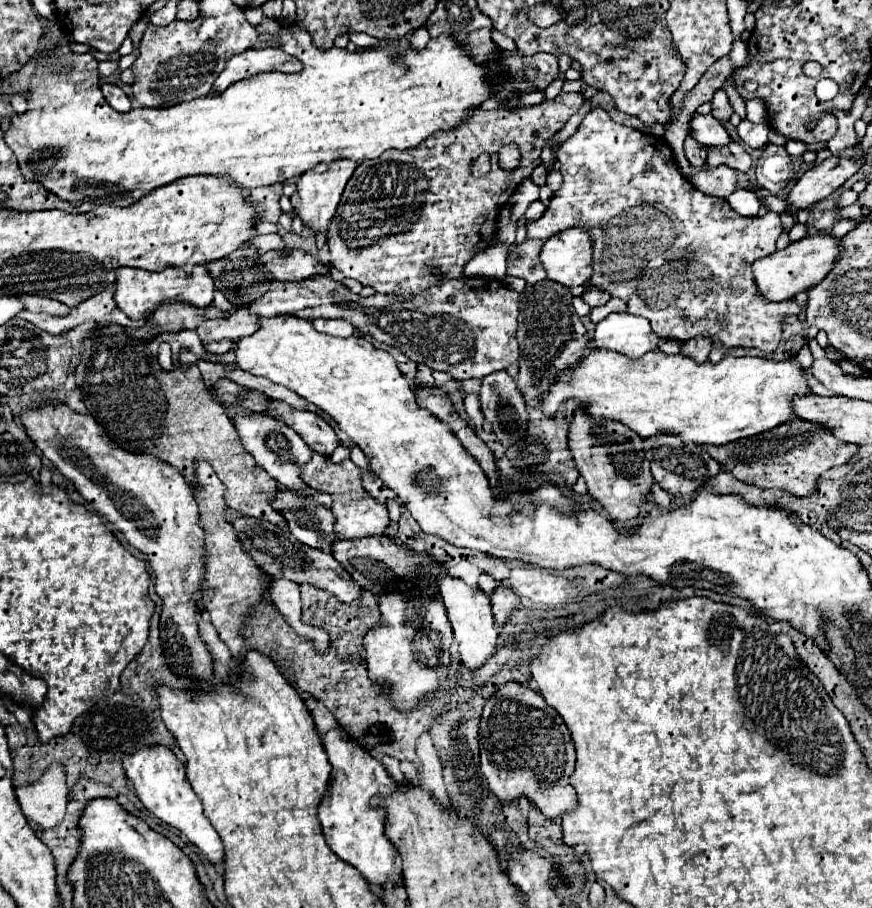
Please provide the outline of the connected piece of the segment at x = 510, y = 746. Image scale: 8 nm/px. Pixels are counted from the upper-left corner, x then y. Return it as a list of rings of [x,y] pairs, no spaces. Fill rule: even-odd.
[[[508,683],[486,701],[480,721],[480,769],[490,785],[490,791],[500,803],[514,803],[520,797],[526,797],[548,819],[560,819],[566,811],[574,811],[578,807],[576,791],[570,785],[574,763],[576,751],[570,731],[558,711],[550,707],[540,693],[520,683]]]

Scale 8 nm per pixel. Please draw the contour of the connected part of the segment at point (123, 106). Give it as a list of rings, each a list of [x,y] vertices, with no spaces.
[[[104,83],[100,89],[102,89],[102,93],[104,93],[106,101],[110,103],[110,107],[114,107],[116,111],[120,111],[120,113],[126,113],[126,111],[130,111],[130,109],[132,109],[132,105],[130,105],[130,99],[126,97],[126,93],[124,93],[124,91],[122,91],[118,85]]]

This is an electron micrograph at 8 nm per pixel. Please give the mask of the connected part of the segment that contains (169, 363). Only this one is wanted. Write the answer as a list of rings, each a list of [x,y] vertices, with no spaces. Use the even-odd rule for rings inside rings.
[[[162,343],[158,355],[157,360],[159,365],[165,370],[171,370],[173,367],[173,360],[172,360],[172,351],[171,347],[168,343]]]

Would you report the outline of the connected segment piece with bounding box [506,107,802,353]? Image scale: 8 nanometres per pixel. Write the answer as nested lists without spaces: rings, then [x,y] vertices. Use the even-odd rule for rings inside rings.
[[[596,107],[592,109],[584,121],[580,123],[580,127],[576,129],[576,133],[572,137],[568,137],[562,147],[558,149],[556,153],[562,169],[560,173],[564,175],[564,183],[562,187],[552,195],[550,199],[550,205],[548,209],[544,211],[544,215],[536,221],[530,221],[526,225],[528,229],[528,237],[522,245],[518,245],[514,249],[514,259],[516,263],[508,263],[508,275],[512,277],[520,277],[524,279],[526,283],[534,285],[538,281],[547,278],[546,272],[542,267],[540,261],[538,261],[538,253],[540,253],[540,247],[544,245],[544,239],[564,231],[564,229],[570,229],[570,227],[582,227],[588,231],[590,239],[592,239],[592,277],[588,279],[588,285],[586,289],[592,289],[592,287],[598,287],[606,293],[610,293],[612,297],[618,297],[622,301],[626,301],[628,309],[626,313],[632,313],[632,315],[640,315],[640,317],[646,317],[650,323],[652,323],[652,329],[656,335],[660,335],[662,339],[676,339],[680,343],[686,343],[694,337],[708,337],[712,339],[714,343],[722,343],[724,347],[756,347],[764,353],[772,353],[776,347],[778,347],[778,341],[780,341],[780,335],[782,335],[782,327],[780,327],[780,321],[786,317],[786,315],[800,315],[802,307],[796,305],[792,299],[786,301],[786,303],[768,303],[764,299],[760,299],[760,295],[756,295],[756,287],[752,283],[752,263],[760,257],[766,257],[770,253],[776,251],[776,241],[782,233],[782,223],[780,223],[780,215],[774,213],[774,211],[768,211],[764,217],[742,217],[738,215],[736,211],[730,209],[730,205],[726,207],[726,199],[722,197],[708,197],[704,195],[702,191],[698,191],[678,169],[676,161],[674,161],[674,153],[670,149],[670,145],[666,143],[666,139],[662,137],[654,137],[654,135],[648,135],[648,133],[642,133],[642,131],[636,131],[636,129],[630,129],[630,127],[624,127],[616,121],[612,121],[608,117],[608,113],[602,109],[602,107]]]

